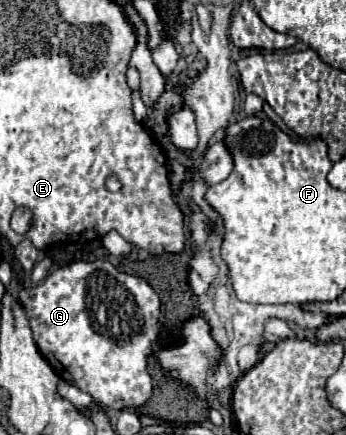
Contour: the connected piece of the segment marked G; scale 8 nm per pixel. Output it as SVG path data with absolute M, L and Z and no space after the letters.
M80 261L52 271L36 287L22 289L18 299L26 307L40 353L60 379L90 393L92 399L100 403L100 409L136 409L150 399L152 377L146 361L152 355L152 343L158 335L160 299L146 279L118 271L110 261Z

